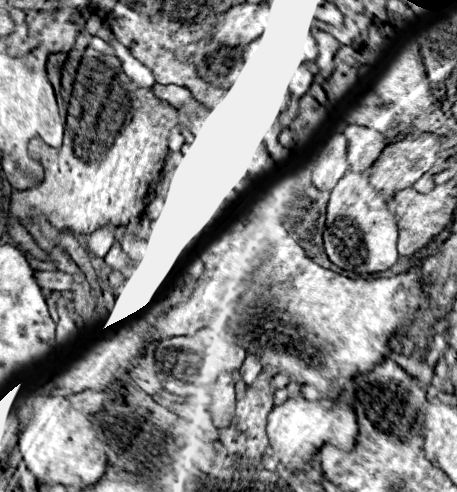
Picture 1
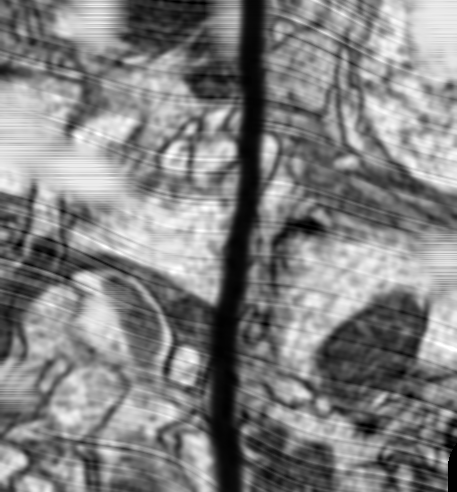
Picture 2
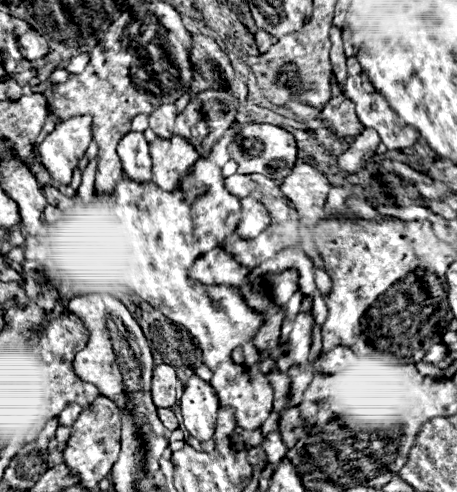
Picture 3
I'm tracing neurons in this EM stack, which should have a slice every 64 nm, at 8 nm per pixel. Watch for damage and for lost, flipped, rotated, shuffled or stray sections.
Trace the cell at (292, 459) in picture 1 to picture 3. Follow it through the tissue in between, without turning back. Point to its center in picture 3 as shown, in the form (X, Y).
(64, 144)

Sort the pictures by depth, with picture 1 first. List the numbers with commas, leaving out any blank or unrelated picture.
1, 2, 3

